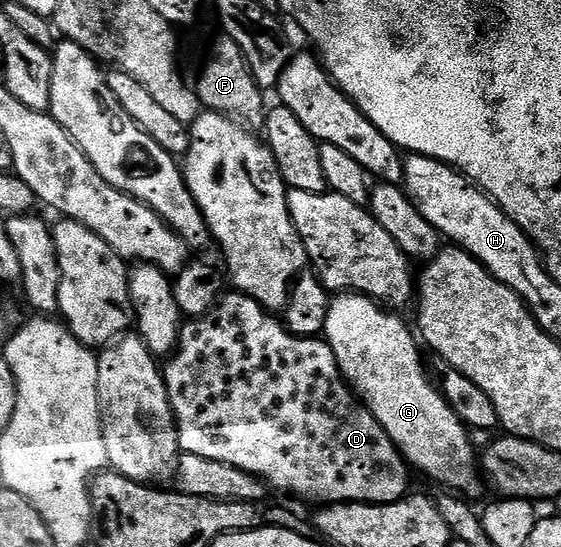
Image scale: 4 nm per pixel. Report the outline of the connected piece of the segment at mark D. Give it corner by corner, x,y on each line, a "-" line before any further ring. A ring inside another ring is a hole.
227,292
208,314
182,323
179,331
179,345
166,359
167,366
165,362
162,367
167,395
171,401
171,411
175,414
175,425
179,428
180,451
193,456
205,456
205,460
221,460
221,464
233,464
233,468
241,468
255,478
263,479
272,491
284,490
287,494
296,494
299,498
308,498
311,502
319,502
318,504
398,502
408,493
408,463
385,432
385,428
381,428
379,421
368,412
367,407
359,401
351,387
347,385
333,356
333,348
322,337
300,338
298,334
292,334
280,319
278,322
275,318
278,317
264,310
263,306
257,304
257,300
253,300
249,295

